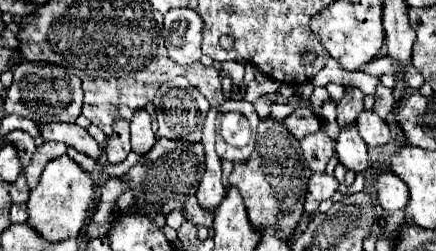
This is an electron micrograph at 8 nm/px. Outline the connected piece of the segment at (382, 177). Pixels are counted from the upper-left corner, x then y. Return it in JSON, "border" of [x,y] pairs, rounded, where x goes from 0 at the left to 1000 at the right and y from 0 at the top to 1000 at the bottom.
{"border":[[[874,681],[860,721],[860,785],[883,841],[911,841],[929,833],[929,809],[938,801],[938,761],[911,697]]]}

